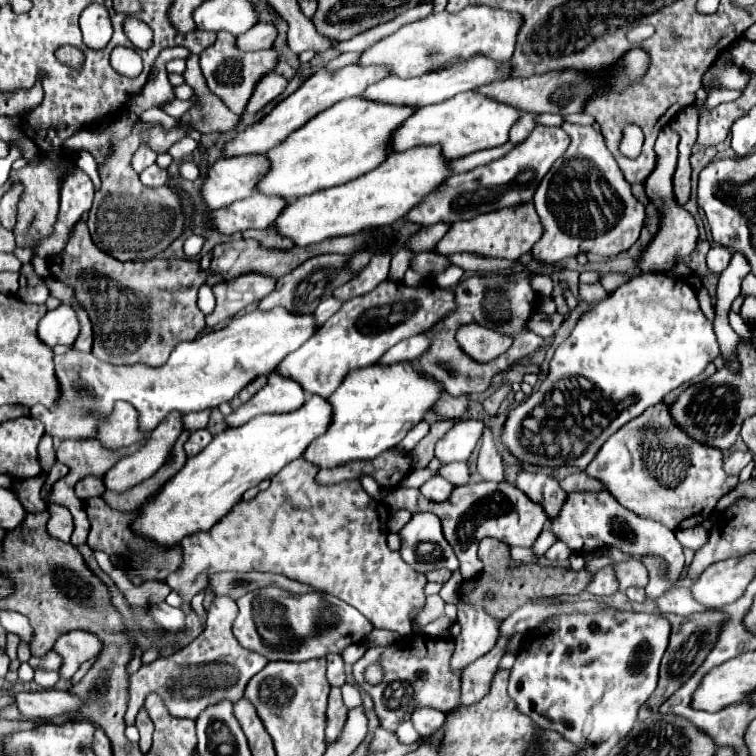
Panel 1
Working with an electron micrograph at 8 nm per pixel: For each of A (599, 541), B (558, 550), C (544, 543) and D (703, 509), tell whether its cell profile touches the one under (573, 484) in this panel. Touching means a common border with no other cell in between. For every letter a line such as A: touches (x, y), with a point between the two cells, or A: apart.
A: touches (588, 490)
B: apart
C: apart
D: touches (596, 478)

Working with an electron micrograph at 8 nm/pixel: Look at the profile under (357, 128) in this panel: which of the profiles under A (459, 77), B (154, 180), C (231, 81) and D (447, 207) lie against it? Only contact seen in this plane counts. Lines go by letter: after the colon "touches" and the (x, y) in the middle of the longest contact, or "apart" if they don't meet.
A: touches (386, 104)
B: apart
C: apart
D: apart

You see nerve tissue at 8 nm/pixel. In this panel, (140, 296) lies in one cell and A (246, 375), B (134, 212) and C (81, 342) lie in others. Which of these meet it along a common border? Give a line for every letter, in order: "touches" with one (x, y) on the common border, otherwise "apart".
A: touches (144, 361)
B: touches (102, 249)
C: touches (91, 326)

